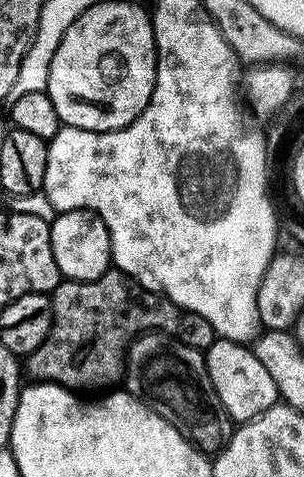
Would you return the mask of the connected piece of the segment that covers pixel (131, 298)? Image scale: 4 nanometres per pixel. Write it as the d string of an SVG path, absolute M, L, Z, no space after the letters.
M117 268L106 270L96 280L59 282L50 307L54 315L48 336L25 359L24 370L35 383L54 382L75 392L102 392L117 387L114 385L119 385L126 373L130 343L147 332L161 332L203 352L216 341L212 324L204 316L144 288Z

